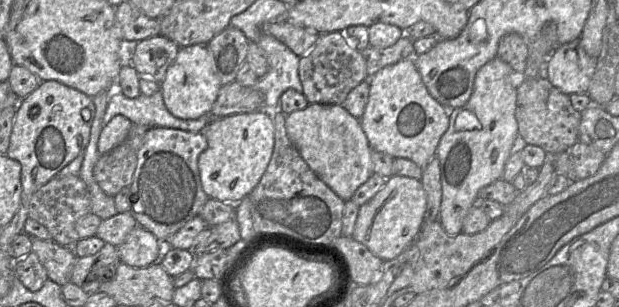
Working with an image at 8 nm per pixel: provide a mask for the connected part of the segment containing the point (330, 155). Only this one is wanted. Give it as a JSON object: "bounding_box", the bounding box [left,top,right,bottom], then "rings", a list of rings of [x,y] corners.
{"bounding_box":[286,103,374,200],"rings":[[[311,103],[305,109],[286,115],[287,135],[312,171],[341,199],[350,200],[359,186],[374,173],[371,160],[372,148],[361,127],[360,119],[353,117],[340,104]]]}

